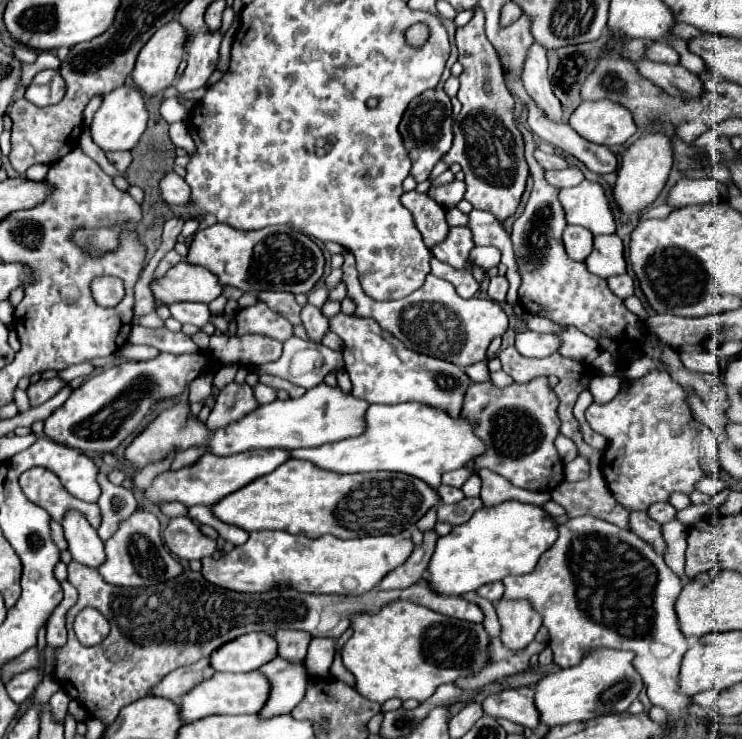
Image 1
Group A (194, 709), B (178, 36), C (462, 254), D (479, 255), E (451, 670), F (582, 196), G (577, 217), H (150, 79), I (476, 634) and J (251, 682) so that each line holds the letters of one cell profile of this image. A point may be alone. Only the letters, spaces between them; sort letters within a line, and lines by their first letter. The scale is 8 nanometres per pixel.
A J
B H
C
D
E I
F G

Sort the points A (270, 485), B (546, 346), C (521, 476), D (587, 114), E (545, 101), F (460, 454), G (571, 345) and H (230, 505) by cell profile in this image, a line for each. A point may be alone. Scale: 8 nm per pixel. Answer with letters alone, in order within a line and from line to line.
A H
B
C
D
E
F
G

